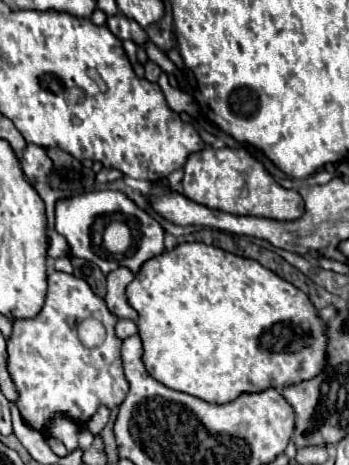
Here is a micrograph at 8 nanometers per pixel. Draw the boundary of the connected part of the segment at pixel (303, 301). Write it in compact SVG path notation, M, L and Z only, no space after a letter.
M180 243L178 247L174 247L172 251L164 251L152 259L148 259L138 275L134 277L134 281L126 287L126 297L128 303L136 309L138 313L138 335L142 339L142 361L146 371L160 383L164 383L170 389L200 397L208 403L230 403L234 401L240 393L252 393L252 391L264 391L268 387L286 387L290 383L298 383L304 379L312 379L316 377L322 367L326 365L326 325L324 321L318 317L318 311L314 309L314 305L310 303L310 299L296 289L292 283L280 279L276 273L272 273L270 269L262 267L258 261L252 259L244 259L232 253L226 253L214 245L206 245L206 243Z

